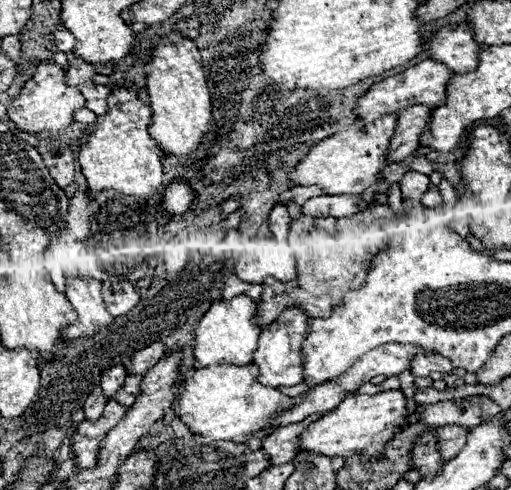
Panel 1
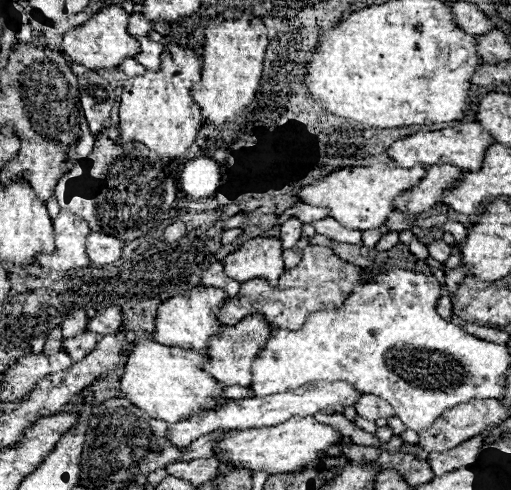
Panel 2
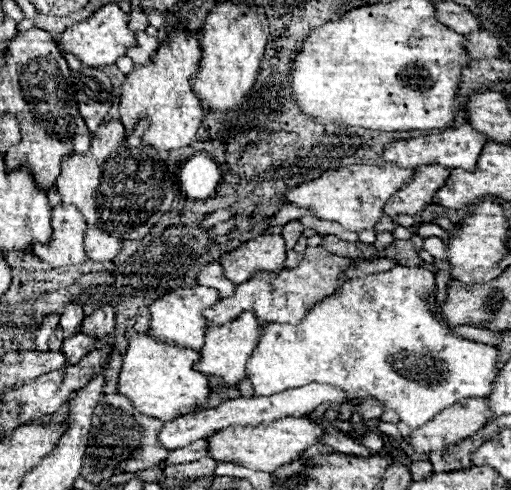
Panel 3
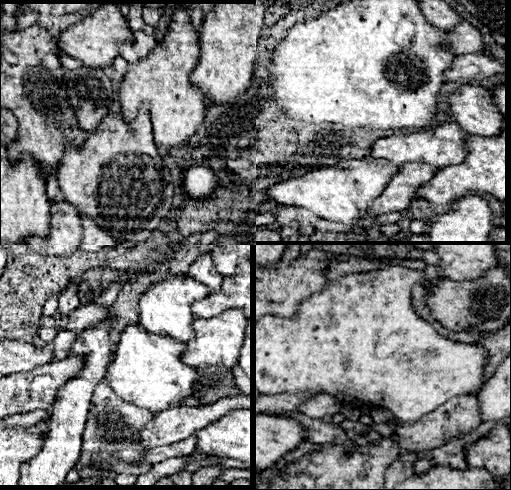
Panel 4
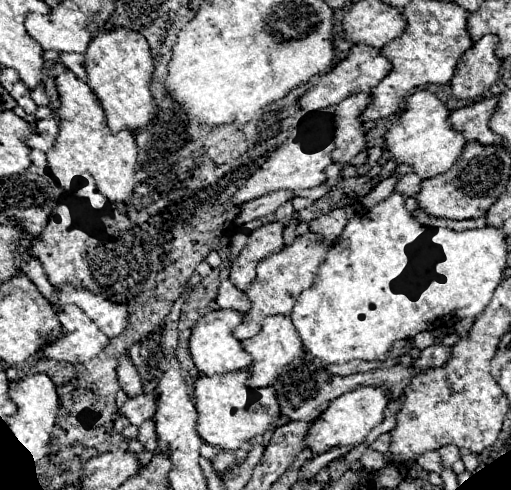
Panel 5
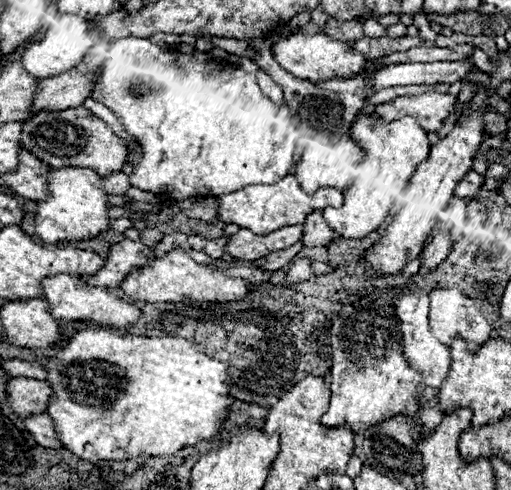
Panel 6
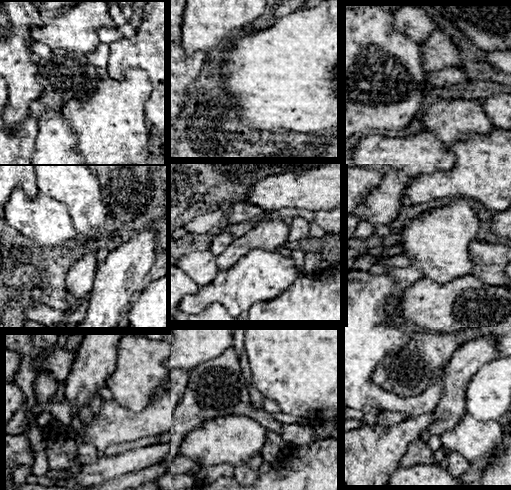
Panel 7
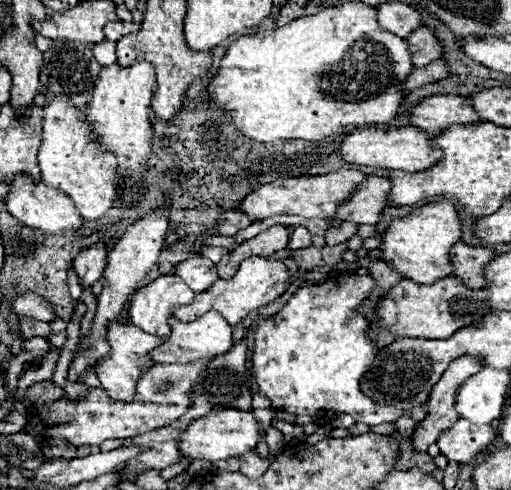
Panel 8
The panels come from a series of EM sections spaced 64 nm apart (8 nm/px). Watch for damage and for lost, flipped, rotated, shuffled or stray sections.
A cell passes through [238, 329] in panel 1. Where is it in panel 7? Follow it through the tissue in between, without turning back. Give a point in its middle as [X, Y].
[151, 314]

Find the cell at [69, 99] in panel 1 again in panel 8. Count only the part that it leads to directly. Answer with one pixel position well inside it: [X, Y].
[85, 24]

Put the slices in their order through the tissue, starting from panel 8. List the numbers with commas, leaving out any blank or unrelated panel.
8, 7, 6, 5, 4, 3, 2, 1

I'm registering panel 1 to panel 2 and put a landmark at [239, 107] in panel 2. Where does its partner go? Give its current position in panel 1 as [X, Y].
[193, 119]

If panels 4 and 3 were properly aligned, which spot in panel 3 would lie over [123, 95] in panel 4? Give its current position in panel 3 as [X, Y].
[123, 91]

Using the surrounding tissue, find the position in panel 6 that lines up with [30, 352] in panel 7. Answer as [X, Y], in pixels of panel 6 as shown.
[500, 201]

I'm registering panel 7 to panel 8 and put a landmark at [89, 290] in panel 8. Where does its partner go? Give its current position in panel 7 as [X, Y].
[84, 292]

